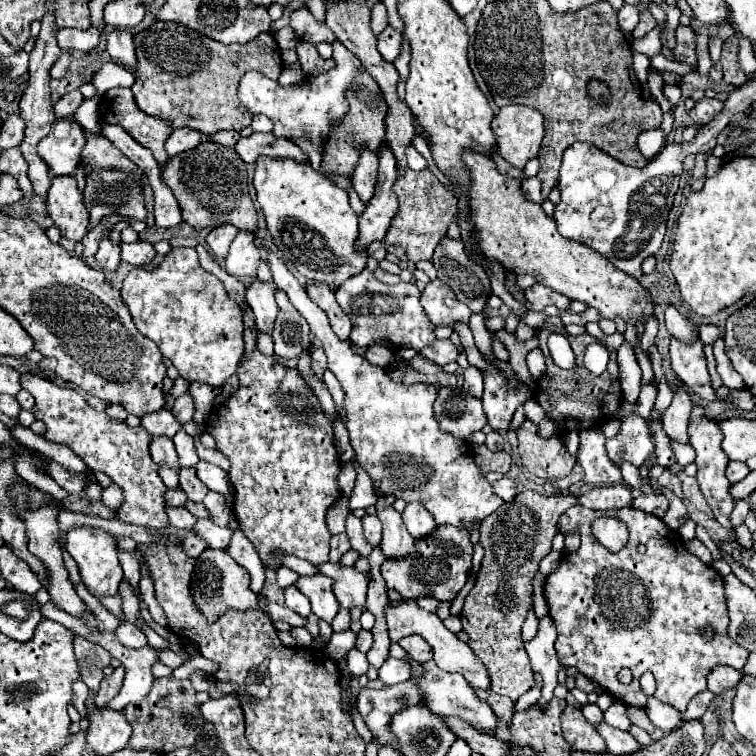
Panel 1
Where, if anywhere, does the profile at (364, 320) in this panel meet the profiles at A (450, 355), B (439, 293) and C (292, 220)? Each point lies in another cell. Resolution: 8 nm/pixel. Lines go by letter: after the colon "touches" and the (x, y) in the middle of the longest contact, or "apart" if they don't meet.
A: touches (428, 344)
B: touches (425, 310)
C: touches (347, 279)

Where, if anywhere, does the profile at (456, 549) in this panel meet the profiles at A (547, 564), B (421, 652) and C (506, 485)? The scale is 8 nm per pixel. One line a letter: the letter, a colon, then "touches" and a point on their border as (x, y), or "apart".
A: apart
B: apart
C: apart

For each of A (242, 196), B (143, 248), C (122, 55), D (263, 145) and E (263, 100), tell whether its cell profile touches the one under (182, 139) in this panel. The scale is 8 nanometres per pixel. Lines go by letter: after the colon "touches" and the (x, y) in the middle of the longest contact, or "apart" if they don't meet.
A: touches (188, 149)
B: apart
C: apart
D: apart
E: apart

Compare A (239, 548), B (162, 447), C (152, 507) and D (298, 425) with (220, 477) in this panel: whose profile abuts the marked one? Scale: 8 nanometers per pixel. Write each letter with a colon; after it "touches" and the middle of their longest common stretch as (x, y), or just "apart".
A: apart
B: apart
C: apart
D: touches (230, 483)

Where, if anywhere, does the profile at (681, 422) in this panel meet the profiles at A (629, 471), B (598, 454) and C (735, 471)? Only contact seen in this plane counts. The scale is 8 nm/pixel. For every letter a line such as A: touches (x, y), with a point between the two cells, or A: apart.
A: apart
B: apart
C: apart

